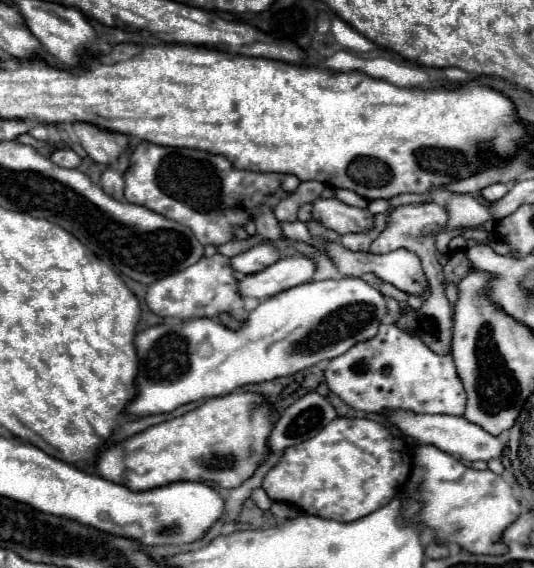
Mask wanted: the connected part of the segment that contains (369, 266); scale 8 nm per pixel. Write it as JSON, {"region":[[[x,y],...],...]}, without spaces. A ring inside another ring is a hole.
{"region":[[[279,222],[281,226],[281,232],[283,232],[283,238],[287,240],[295,240],[295,242],[305,242],[317,250],[321,250],[323,254],[327,254],[333,264],[337,266],[337,270],[343,274],[343,276],[363,276],[363,274],[373,274],[377,278],[381,278],[383,282],[387,284],[393,284],[395,288],[407,292],[407,294],[423,294],[425,288],[427,288],[427,278],[421,270],[421,260],[409,252],[409,250],[393,250],[393,252],[387,252],[387,254],[373,254],[373,252],[353,252],[353,250],[347,250],[343,248],[339,242],[329,242],[329,240],[323,240],[323,238],[315,238],[309,234],[307,226],[303,222]]]}

